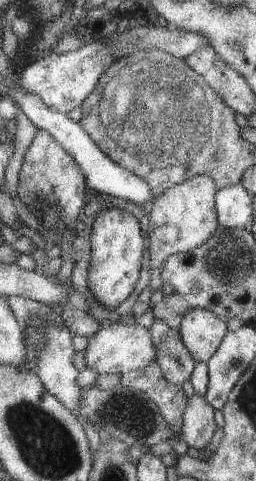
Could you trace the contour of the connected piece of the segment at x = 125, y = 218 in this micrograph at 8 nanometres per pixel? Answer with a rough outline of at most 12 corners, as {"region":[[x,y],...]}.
{"region":[[118,208],[92,223],[88,286],[116,308],[140,276],[144,236]]}

